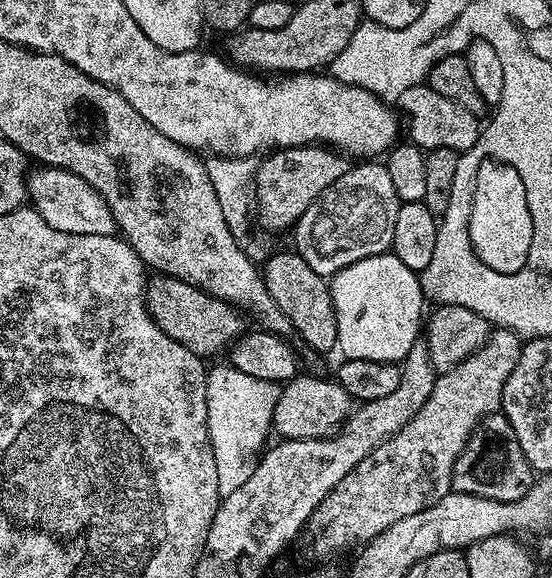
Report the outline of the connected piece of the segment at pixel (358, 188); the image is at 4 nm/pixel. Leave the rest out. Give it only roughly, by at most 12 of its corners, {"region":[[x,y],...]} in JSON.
{"region":[[352,165],[295,223],[330,276],[391,250],[401,203],[386,165]]}

